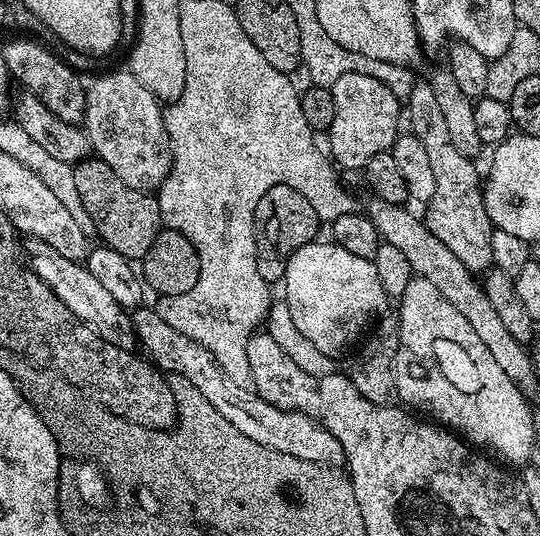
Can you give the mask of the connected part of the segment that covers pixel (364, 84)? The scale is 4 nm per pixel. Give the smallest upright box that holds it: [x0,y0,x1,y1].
[328,73,400,168]

